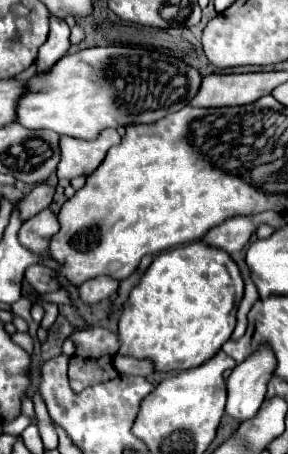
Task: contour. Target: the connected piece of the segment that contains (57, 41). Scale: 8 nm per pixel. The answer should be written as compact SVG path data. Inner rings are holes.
M49 16L49 38L39 48L37 56L37 72L49 70L65 52L69 50L69 26L65 20L59 20L57 16Z

